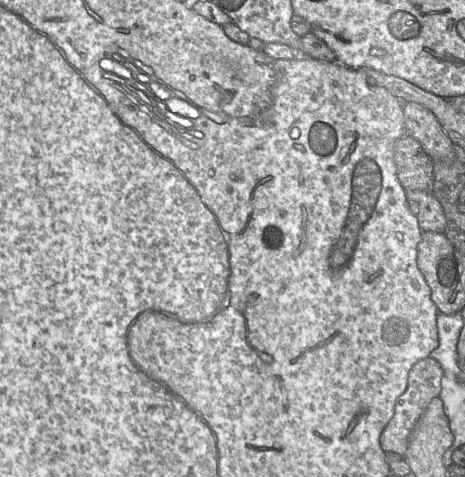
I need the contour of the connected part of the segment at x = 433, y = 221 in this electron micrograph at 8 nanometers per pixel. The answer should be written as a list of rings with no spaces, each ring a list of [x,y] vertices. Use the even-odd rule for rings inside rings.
[[[423,190],[406,192],[408,205],[417,217],[422,232],[444,233],[447,220],[443,207],[433,192]]]

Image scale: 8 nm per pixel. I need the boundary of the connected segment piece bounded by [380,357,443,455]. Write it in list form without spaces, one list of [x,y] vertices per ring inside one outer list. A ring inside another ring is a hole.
[[[431,357],[421,359],[413,365],[408,374],[407,388],[405,392],[397,398],[393,417],[381,433],[380,445],[383,451],[405,455],[408,448],[409,437],[415,425],[430,402],[435,397],[438,397],[441,392],[442,377],[443,369],[439,362]]]

